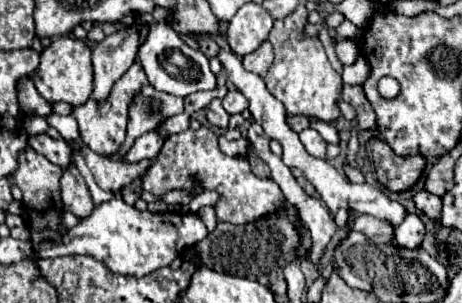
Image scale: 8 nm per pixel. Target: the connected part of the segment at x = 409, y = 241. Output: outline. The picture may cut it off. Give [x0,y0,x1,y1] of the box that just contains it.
[394,214,426,248]

